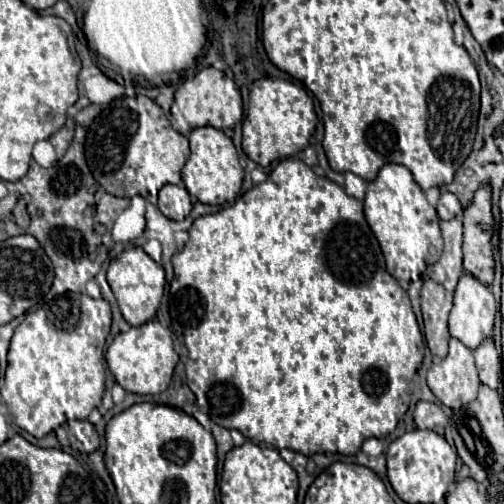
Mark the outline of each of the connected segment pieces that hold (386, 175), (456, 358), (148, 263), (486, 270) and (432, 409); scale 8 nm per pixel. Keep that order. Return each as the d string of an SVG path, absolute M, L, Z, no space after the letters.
M388 163L380 169L378 177L368 183L364 199L366 221L376 235L382 255L386 259L386 271L398 281L414 281L426 271L428 265L436 263L442 255L440 219L436 209L426 201L422 189L414 181L412 173L404 165Z
M450 339L450 351L428 371L428 387L442 405L458 411L478 395L480 381L474 355L458 339Z
M132 247L128 251L124 251L120 257L116 257L110 267L108 267L108 283L116 295L116 301L120 305L120 311L124 315L124 319L132 325L144 325L150 319L154 319L160 301L162 301L162 293L164 293L164 269L162 265L158 265L156 261L152 261L142 247Z
M478 189L472 205L464 209L464 271L486 287L494 279L494 257L490 247L496 221L490 213L490 189Z
M418 401L414 411L414 423L418 425L418 429L430 429L430 431L436 431L438 435L444 435L448 417L438 405L428 401Z

